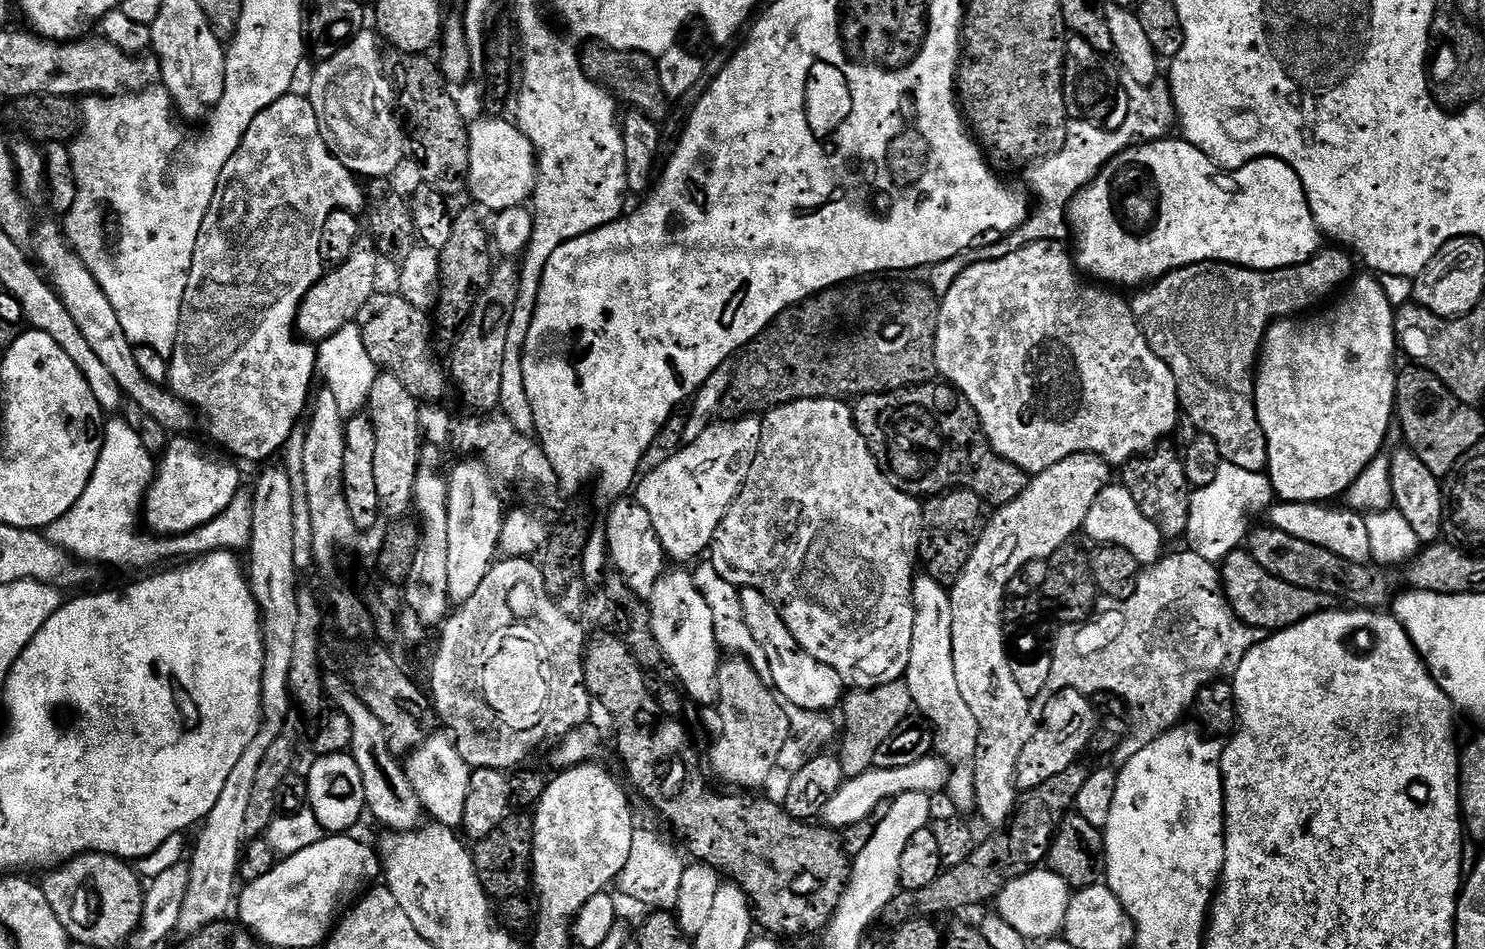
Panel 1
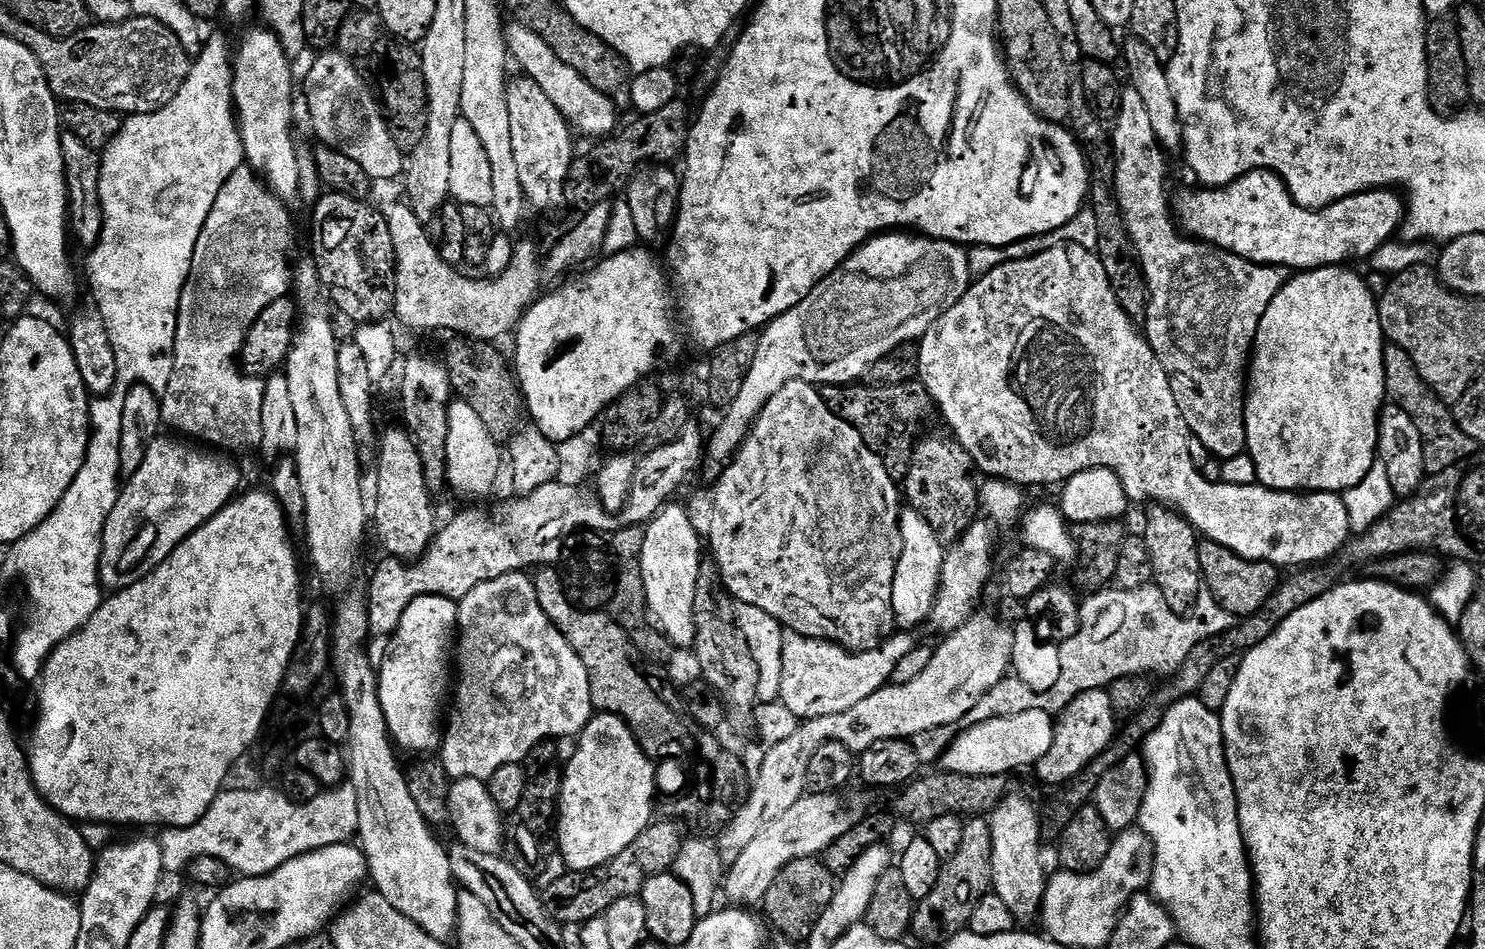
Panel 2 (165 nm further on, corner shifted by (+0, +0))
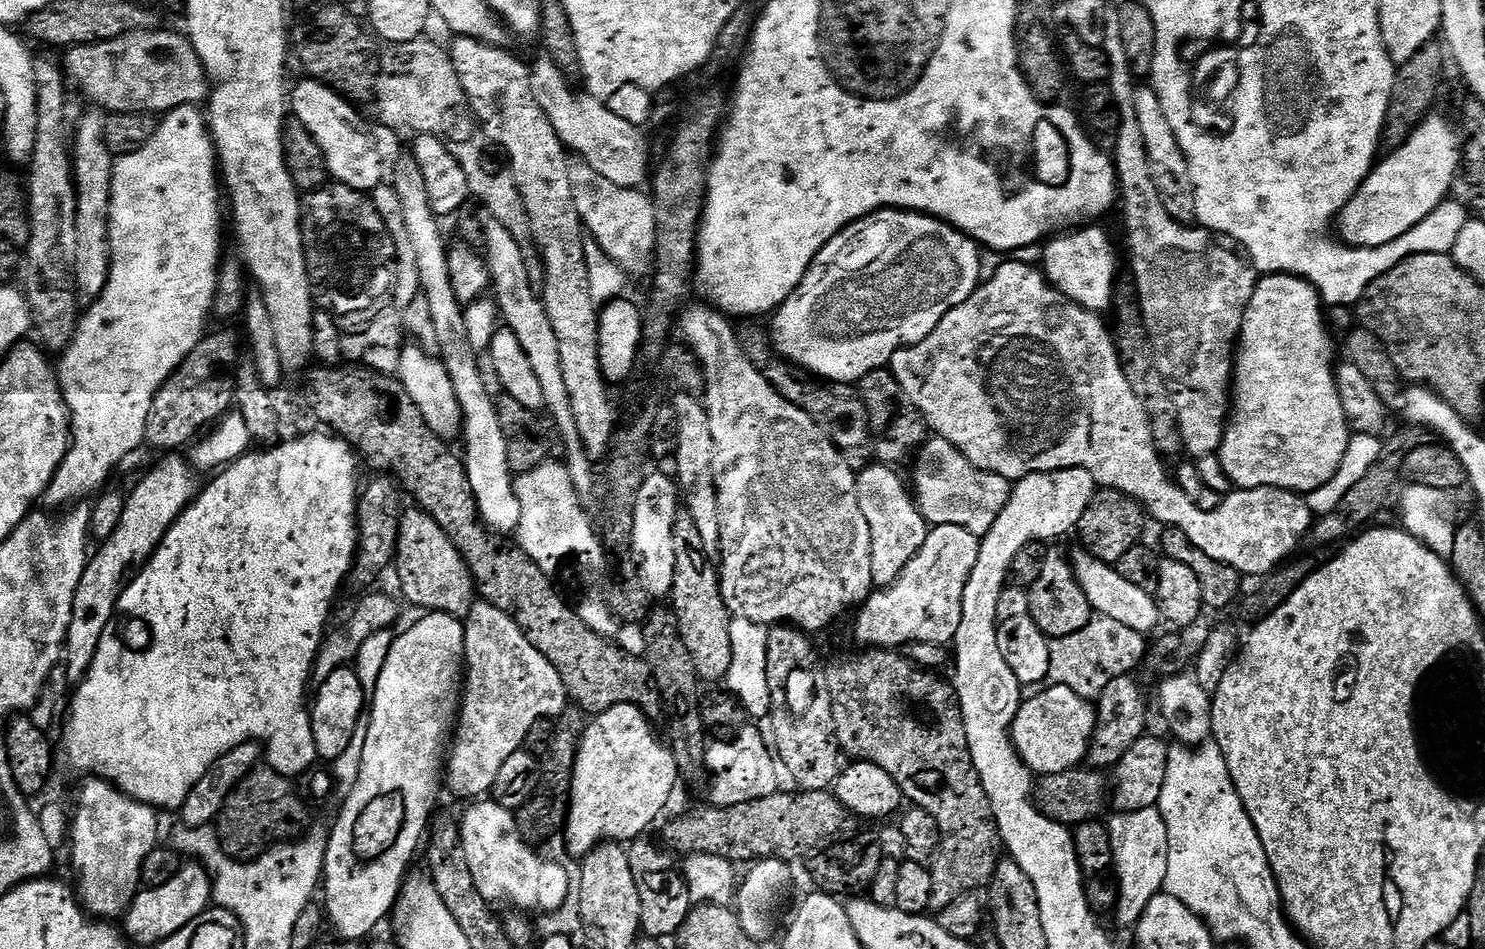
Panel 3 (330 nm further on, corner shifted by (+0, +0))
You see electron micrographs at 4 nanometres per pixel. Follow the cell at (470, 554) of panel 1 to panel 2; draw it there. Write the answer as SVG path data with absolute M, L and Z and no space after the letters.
M459 398L453 399L448 405L449 429L446 435L446 460L445 470L447 472L447 487L453 488L460 496L465 496L468 500L480 500L483 496L488 496L496 488L496 479L500 476L500 458L502 462L502 448L496 443L494 438L490 438L490 430L486 430L486 425L482 418L478 418L478 410L470 406Z

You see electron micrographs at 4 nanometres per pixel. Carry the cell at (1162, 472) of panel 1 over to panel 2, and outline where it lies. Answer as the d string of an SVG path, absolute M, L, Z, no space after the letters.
M1156 506L1151 509L1152 513L1148 516L1148 521L1144 524L1142 537L1145 542L1145 548L1149 554L1149 562L1152 567L1152 575L1154 577L1155 587L1160 589L1164 595L1164 601L1178 613L1184 614L1189 610L1188 607L1196 600L1200 588L1202 592L1202 577L1200 575L1200 553L1198 551L1198 533L1179 512Z

